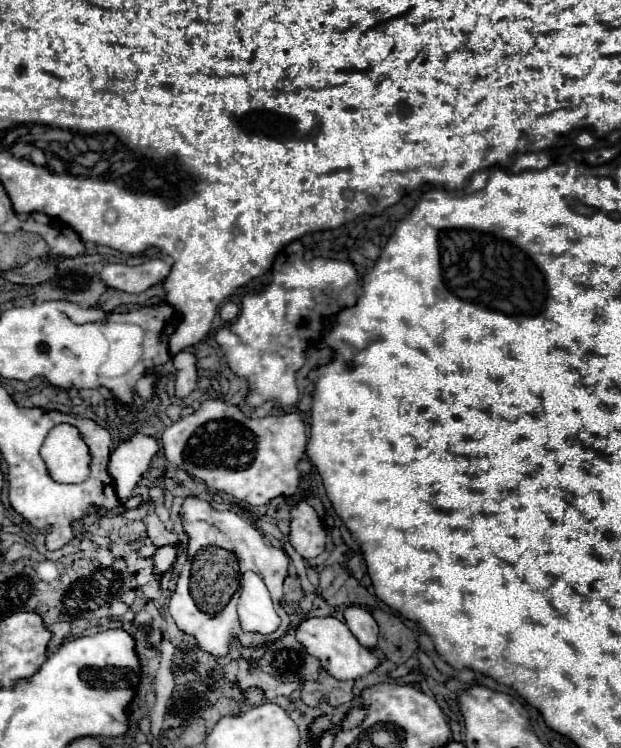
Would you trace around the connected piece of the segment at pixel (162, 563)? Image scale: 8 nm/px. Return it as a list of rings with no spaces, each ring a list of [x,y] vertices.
[[[165,545],[165,547],[159,547],[157,551],[155,551],[155,555],[151,557],[153,559],[153,573],[155,575],[163,575],[165,571],[169,571],[171,569],[171,565],[173,565],[173,561],[175,561],[175,557],[177,557],[177,547],[173,545]]]

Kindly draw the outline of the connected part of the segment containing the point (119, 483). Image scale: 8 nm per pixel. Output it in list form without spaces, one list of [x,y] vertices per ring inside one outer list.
[[[133,435],[111,453],[107,471],[113,479],[117,497],[121,501],[129,499],[131,491],[141,481],[143,473],[151,463],[151,457],[157,451],[159,451],[159,445],[155,439],[151,439],[149,435]]]

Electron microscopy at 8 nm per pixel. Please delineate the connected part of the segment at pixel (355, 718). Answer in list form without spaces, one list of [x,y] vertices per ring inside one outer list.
[[[355,707],[355,709],[351,709],[351,711],[349,711],[349,715],[345,717],[345,721],[343,721],[341,725],[343,725],[343,729],[357,727],[357,725],[361,725],[363,717],[365,717],[365,709],[363,709],[363,707]]]

